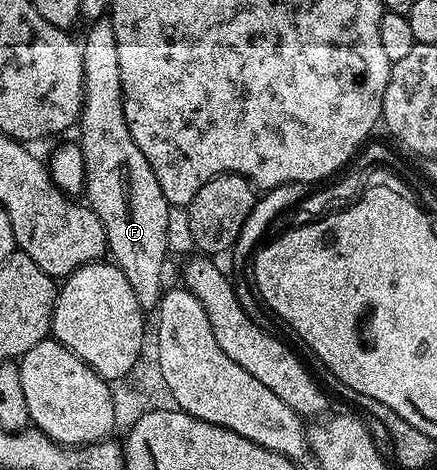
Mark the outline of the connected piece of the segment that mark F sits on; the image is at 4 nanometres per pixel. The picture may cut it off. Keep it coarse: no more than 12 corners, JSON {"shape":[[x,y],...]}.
{"shape":[[110,18],[90,24],[85,199],[137,305],[158,308],[172,208],[125,121]]}

